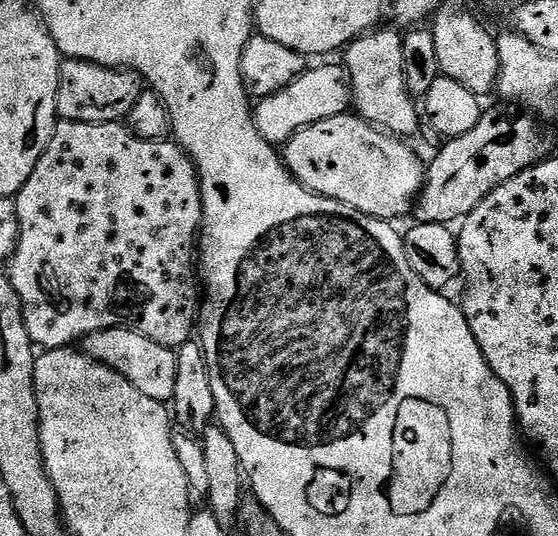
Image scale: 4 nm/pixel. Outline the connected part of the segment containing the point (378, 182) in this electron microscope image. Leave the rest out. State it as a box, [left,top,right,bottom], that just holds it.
[281,114,425,222]

